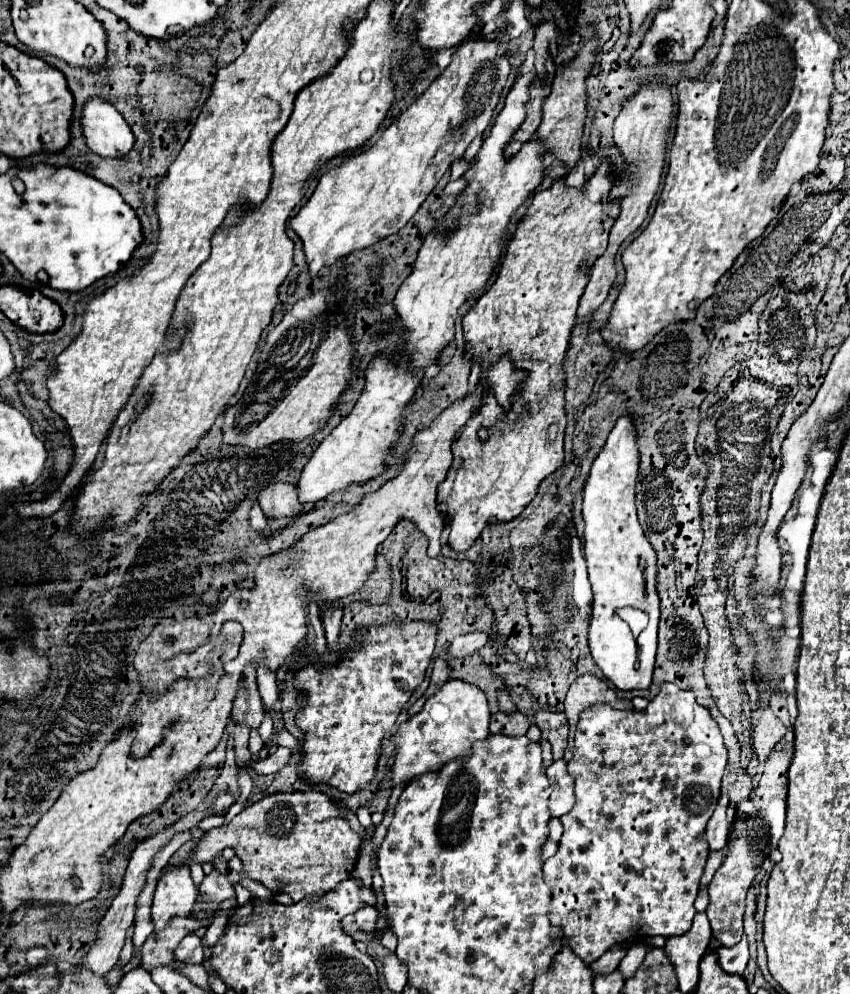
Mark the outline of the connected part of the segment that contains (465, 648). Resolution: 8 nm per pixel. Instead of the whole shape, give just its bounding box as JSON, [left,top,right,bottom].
[448,632,490,658]

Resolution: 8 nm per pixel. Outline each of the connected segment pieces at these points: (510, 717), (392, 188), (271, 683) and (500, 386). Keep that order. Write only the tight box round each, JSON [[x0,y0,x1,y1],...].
[[490,712,530,736],[290,34,510,276],[258,664,280,716],[488,356,526,408]]

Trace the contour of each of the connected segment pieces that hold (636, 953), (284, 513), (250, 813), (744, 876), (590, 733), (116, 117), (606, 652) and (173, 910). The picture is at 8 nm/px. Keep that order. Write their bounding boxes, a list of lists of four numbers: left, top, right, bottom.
[[620,944,650,978],[258,482,300,518],[190,792,362,902],[706,822,770,946],[544,684,726,964],[80,96,134,158],[582,418,660,690],[152,862,196,930]]

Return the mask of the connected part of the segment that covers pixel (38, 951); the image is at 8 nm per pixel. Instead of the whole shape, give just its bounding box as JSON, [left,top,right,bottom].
[26,948,46,966]

